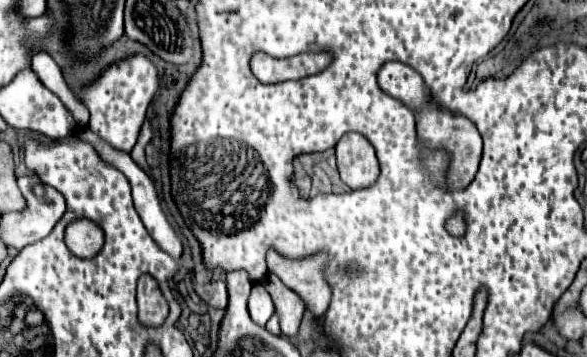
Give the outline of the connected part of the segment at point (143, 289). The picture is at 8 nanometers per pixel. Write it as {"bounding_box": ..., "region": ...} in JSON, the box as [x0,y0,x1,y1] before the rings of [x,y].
{"bounding_box":[137,275,167,327],"region":[[[143,275],[137,283],[137,303],[139,303],[139,321],[147,327],[157,327],[167,317],[167,301],[163,299],[157,281],[151,275]]]}

